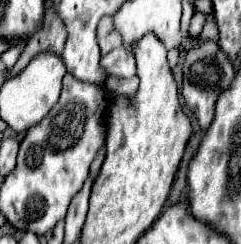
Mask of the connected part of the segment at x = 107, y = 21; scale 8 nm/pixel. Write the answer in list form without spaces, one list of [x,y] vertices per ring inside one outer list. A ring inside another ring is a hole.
[[[112,17],[100,19],[100,27],[98,27],[98,43],[100,43],[102,55],[110,53],[114,47],[120,45],[120,37],[118,37],[118,33],[112,29]]]

